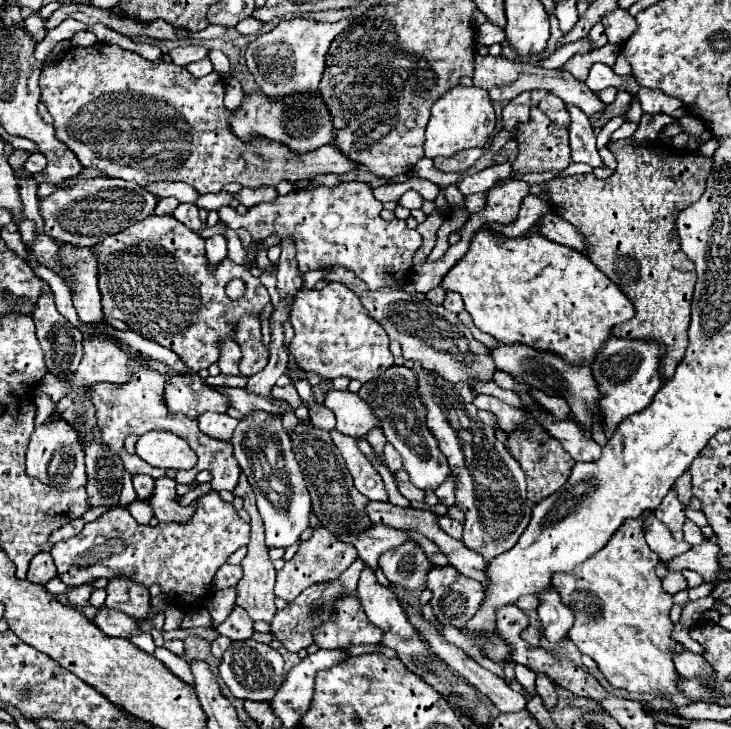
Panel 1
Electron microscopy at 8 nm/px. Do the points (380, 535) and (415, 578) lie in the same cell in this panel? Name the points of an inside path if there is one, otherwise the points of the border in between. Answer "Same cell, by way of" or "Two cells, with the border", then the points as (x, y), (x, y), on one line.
Two cells, with the border (378, 565), (378, 561), (381, 557), (381, 554), (388, 552), (390, 549), (400, 548), (401, 546), (404, 546), (408, 541), (410, 541)

